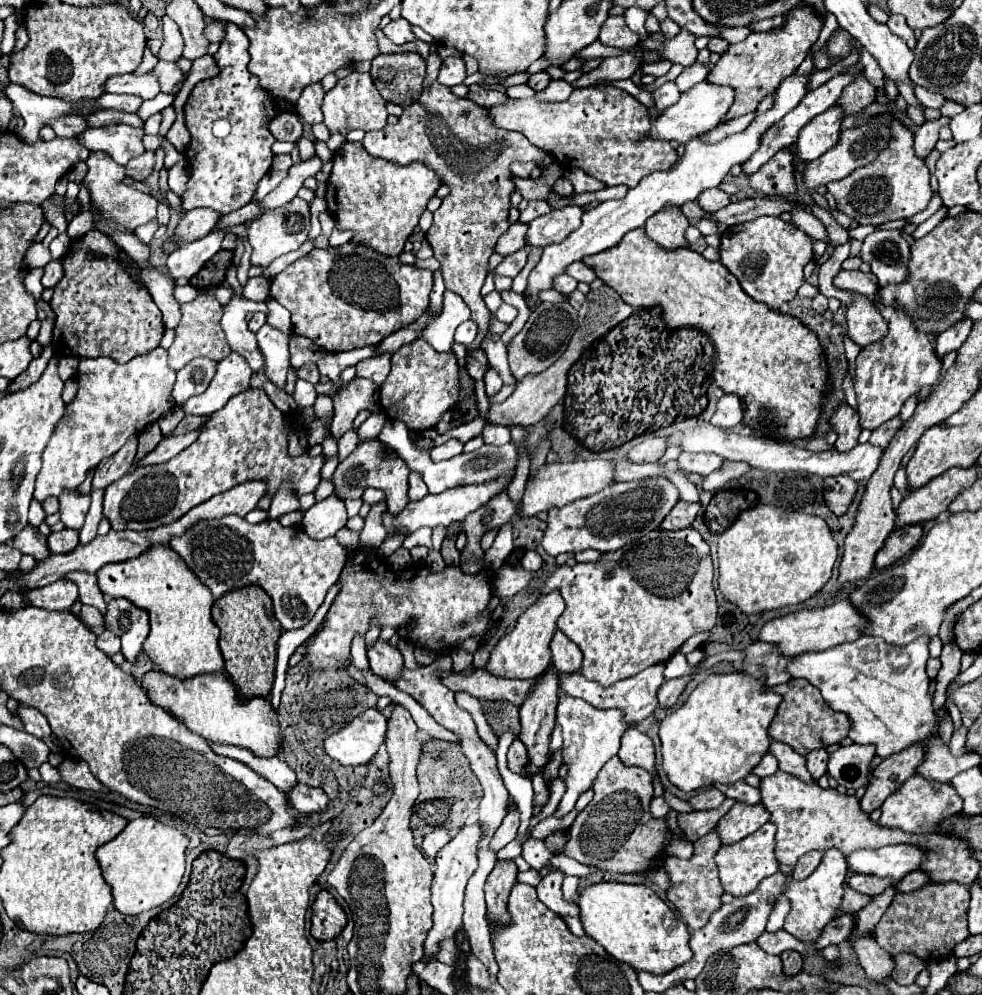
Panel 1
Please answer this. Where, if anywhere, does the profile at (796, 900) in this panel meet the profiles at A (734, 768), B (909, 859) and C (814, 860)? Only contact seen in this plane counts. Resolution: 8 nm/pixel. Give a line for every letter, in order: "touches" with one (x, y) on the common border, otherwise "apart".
A: apart
B: touches (846, 861)
C: touches (811, 873)

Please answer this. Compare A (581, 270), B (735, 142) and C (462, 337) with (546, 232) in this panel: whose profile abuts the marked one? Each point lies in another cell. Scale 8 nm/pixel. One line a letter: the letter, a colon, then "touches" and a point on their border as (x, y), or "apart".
A: apart
B: touches (568, 234)
C: apart

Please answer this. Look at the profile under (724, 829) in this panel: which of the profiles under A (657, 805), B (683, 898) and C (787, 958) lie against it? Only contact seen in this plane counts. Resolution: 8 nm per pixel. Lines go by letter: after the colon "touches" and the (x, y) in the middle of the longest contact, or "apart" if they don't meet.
A: apart
B: touches (718, 837)
C: apart

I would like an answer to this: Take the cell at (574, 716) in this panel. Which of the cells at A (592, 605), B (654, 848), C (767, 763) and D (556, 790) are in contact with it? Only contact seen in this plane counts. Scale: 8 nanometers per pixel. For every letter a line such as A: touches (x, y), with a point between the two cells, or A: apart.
A: apart
B: touches (599, 771)
C: apart
D: touches (561, 797)

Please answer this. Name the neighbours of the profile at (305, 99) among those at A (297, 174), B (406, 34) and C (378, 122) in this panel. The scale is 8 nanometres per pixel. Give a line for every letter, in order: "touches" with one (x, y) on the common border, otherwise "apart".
A: apart
B: apart
C: touches (321, 107)

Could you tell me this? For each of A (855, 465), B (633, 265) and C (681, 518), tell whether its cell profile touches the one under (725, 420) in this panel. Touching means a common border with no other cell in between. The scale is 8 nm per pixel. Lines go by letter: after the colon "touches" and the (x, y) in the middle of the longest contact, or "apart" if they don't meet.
A: touches (718, 426)
B: touches (740, 403)
C: apart

